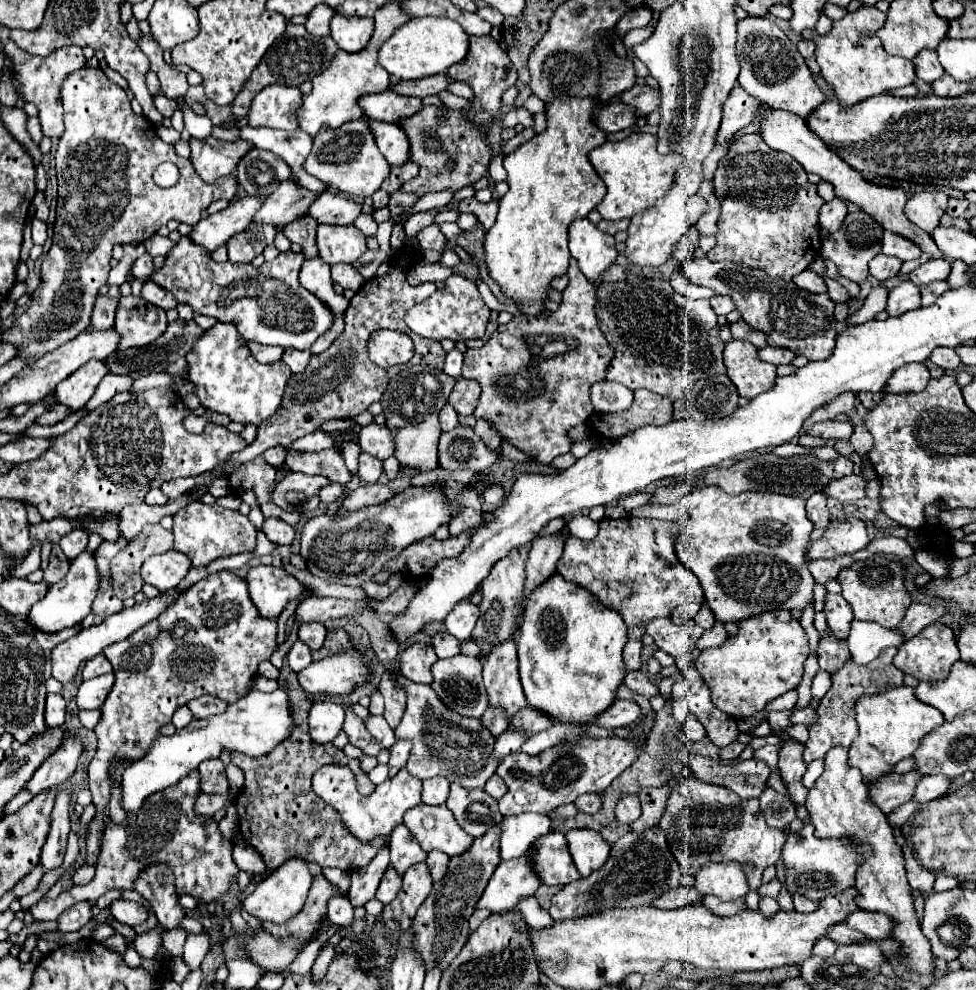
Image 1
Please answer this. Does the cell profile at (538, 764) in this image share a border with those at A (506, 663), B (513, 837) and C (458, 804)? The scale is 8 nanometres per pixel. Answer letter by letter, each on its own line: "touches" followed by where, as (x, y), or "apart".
A: apart
B: touches (525, 813)
C: touches (498, 808)

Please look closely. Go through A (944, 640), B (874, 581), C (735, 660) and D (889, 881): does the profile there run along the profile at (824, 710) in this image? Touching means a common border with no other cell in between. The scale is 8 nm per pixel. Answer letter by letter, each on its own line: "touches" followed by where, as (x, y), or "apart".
A: touches (895, 665)
B: apart
C: apart
D: touches (834, 746)

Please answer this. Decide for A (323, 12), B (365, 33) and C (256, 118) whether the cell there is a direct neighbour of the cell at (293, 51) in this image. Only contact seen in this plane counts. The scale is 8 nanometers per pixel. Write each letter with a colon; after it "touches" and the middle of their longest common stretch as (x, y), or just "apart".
A: touches (313, 34)
B: touches (335, 42)
C: touches (263, 88)

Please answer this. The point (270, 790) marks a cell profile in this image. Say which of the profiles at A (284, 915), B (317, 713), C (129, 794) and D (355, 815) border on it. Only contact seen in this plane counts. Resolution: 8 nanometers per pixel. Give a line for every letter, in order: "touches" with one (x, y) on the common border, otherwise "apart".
A: touches (286, 860)
B: touches (309, 731)
C: touches (278, 742)
D: touches (335, 809)

